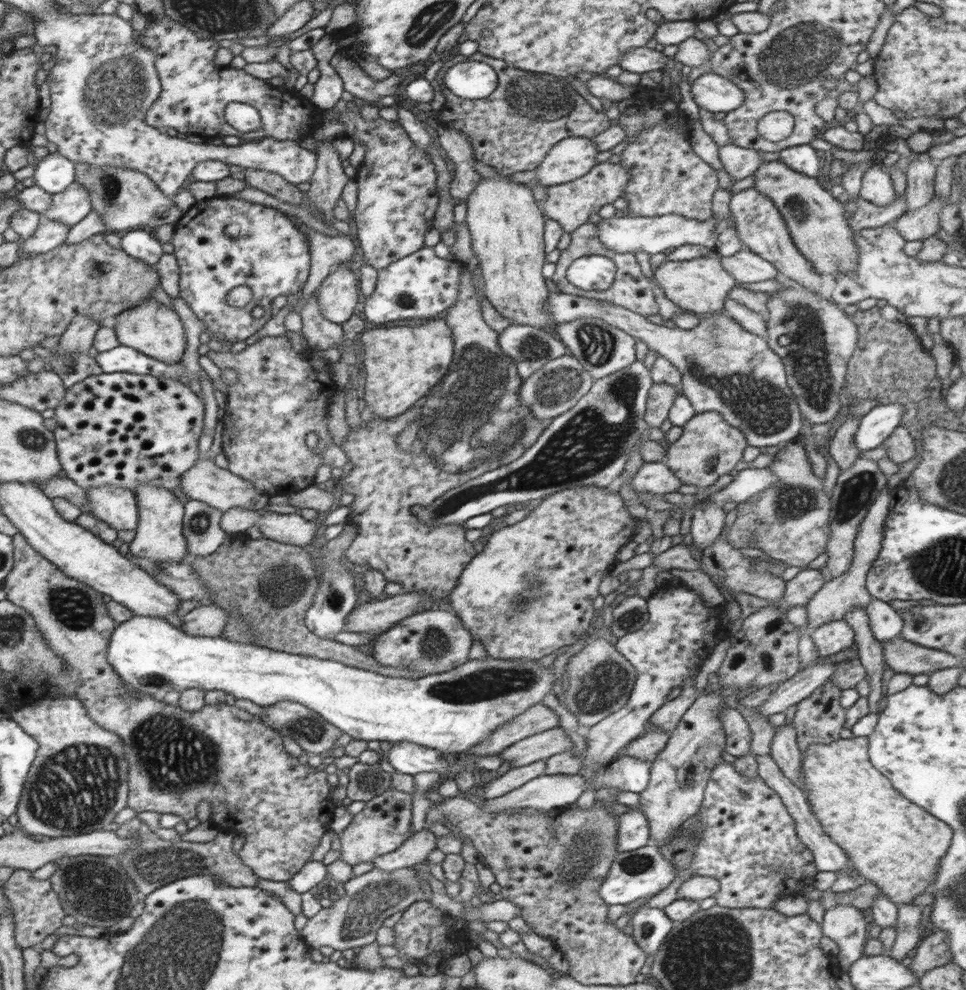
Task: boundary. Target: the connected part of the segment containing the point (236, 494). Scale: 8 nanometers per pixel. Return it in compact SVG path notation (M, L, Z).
M206 455L193 468L190 468L185 476L182 476L180 488L190 500L200 500L222 512L234 507L252 510L264 509L269 504L270 498L267 493L258 490L248 479L234 474L233 471L228 472L228 469L218 468L212 460L206 460Z

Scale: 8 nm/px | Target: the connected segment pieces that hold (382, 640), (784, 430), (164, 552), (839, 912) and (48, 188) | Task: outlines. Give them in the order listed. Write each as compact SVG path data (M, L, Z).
M423 609L376 636L372 657L386 666L416 669L428 675L449 671L466 663L472 644L471 632L466 630L454 612Z
M548 292L546 309L552 315L554 323L558 325L564 322L572 322L577 318L596 317L646 343L648 348L655 350L659 356L667 358L680 370L682 394L691 402L695 413L700 414L708 411L720 413L722 418L730 423L730 426L734 426L744 433L750 446L762 448L763 446L782 445L793 440L797 441L800 437L803 416L798 401L796 401L796 397L788 385L782 359L769 347L766 338L752 334L752 332L740 326L732 317L726 316L721 311L703 314L694 329L682 330L669 324L658 326L650 323L641 314L618 305L610 306L598 299L589 299L562 292Z
M150 483L138 485L135 494L140 506L140 524L130 543L130 552L136 556L152 558L156 563L180 563L189 558L189 544L184 535L185 504L170 489Z
M834 905L826 909L822 932L836 942L839 948L837 958L841 969L848 972L851 964L863 956L862 951L868 932L866 916L852 905Z
M49 152L35 166L33 177L35 185L51 195L62 193L76 183L76 166L64 155Z

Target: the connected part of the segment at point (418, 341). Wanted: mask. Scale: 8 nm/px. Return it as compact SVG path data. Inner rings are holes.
M432 318L420 326L378 327L364 330L356 340L364 352L364 400L374 416L392 418L406 412L446 374L454 358L454 337L444 319Z

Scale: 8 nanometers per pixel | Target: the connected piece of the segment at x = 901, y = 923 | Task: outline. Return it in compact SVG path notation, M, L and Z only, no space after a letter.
M902 903L898 905L896 916L896 940L890 948L889 956L900 961L914 952L919 939L919 923L923 907L916 904Z

